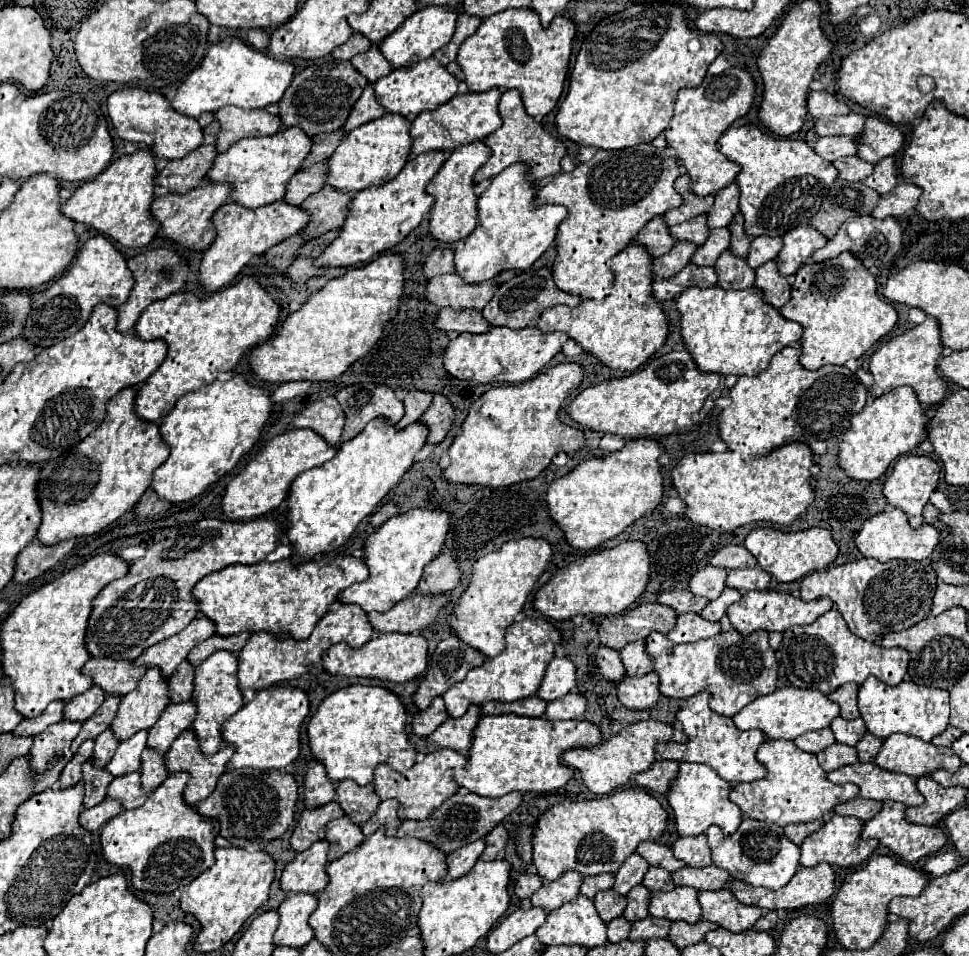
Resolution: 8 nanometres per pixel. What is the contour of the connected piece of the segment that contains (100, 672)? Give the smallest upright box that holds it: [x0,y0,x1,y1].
[81,659,145,695]

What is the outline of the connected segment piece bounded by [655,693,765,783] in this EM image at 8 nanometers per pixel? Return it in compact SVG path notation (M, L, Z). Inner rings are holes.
M697 693L693 697L689 697L681 709L677 711L677 719L683 725L685 735L689 737L689 741L685 745L677 745L677 743L659 743L659 747L655 747L657 755L661 759L673 759L673 761L691 761L691 763L705 763L709 767L713 767L717 771L719 777L723 777L727 783L741 783L741 781L753 781L765 775L765 767L761 767L761 763L757 763L755 759L755 751L759 749L759 745L765 741L763 733L757 729L751 731L739 731L733 721L729 717L721 717L717 713L713 713L709 707L709 695L707 693Z

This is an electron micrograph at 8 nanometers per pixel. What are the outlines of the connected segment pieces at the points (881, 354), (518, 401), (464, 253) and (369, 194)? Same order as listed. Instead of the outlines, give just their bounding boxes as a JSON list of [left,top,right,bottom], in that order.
[[867,317,947,405],[443,363,583,487],[453,167,567,285],[315,151,445,267]]

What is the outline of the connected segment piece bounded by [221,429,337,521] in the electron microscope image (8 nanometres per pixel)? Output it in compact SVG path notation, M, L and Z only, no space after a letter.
M289 429L269 439L265 447L245 465L245 469L227 483L225 495L221 499L221 509L225 517L229 521L249 521L279 509L287 499L287 491L293 479L311 467L327 463L335 457L335 453L335 447L331 447L325 439L319 439L319 435L307 429Z

